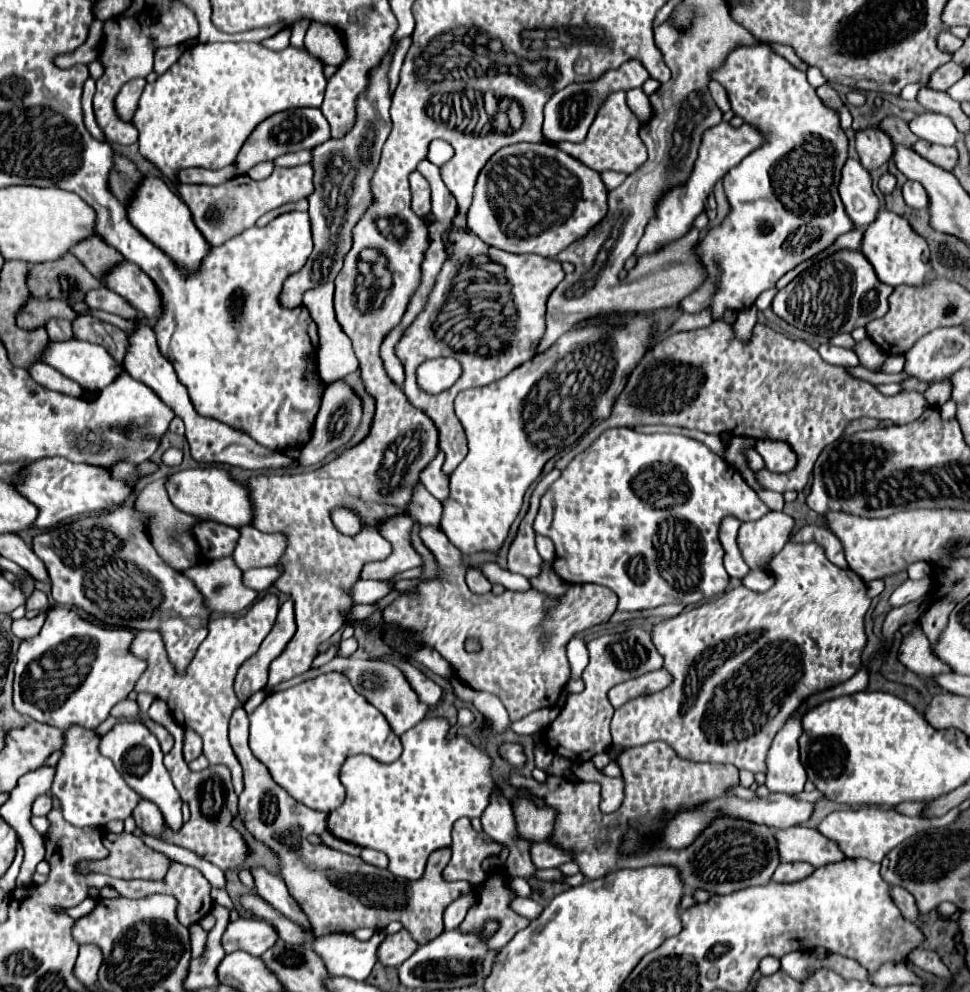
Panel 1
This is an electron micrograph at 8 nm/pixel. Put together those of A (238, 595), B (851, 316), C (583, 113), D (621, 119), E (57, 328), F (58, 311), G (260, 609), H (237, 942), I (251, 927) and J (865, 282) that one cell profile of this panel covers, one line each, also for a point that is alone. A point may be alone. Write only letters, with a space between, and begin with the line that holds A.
A
B J
C
D
E
F
G
H I

